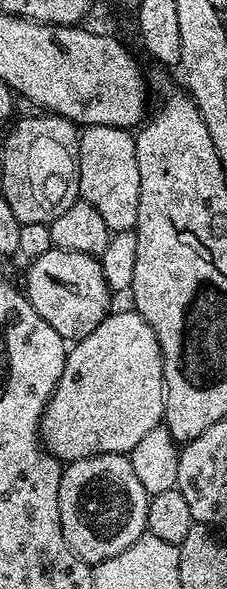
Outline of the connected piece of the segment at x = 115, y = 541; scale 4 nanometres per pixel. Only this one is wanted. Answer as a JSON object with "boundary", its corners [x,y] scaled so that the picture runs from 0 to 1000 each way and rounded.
{"boundary":[[[559,771],[419,772],[392,779],[348,779],[344,783],[295,788],[264,803],[264,822],[256,823],[256,864],[264,866],[264,883],[273,885],[273,905],[291,912],[300,930],[322,935],[357,952],[392,959],[419,959],[449,952],[467,952],[485,946],[537,939],[537,932],[573,932],[573,925],[590,925],[590,919],[608,919],[608,912],[626,912],[652,902],[656,846],[661,837],[626,823],[612,798],[581,788],[577,778],[568,778]]]}

